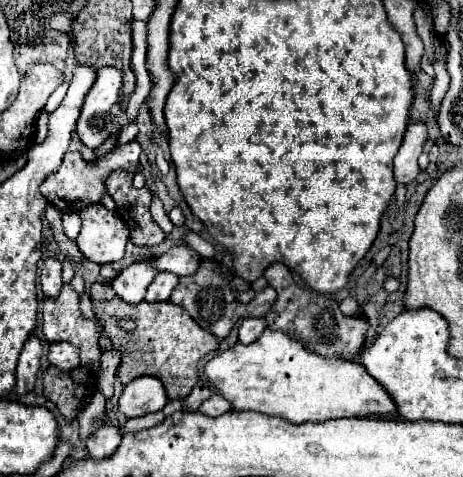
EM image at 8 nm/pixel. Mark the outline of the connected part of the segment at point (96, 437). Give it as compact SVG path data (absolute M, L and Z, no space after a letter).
M104 426L100 428L98 432L90 434L88 442L86 442L86 448L90 452L90 458L92 460L104 460L104 458L110 458L116 448L120 446L120 432L116 426Z

